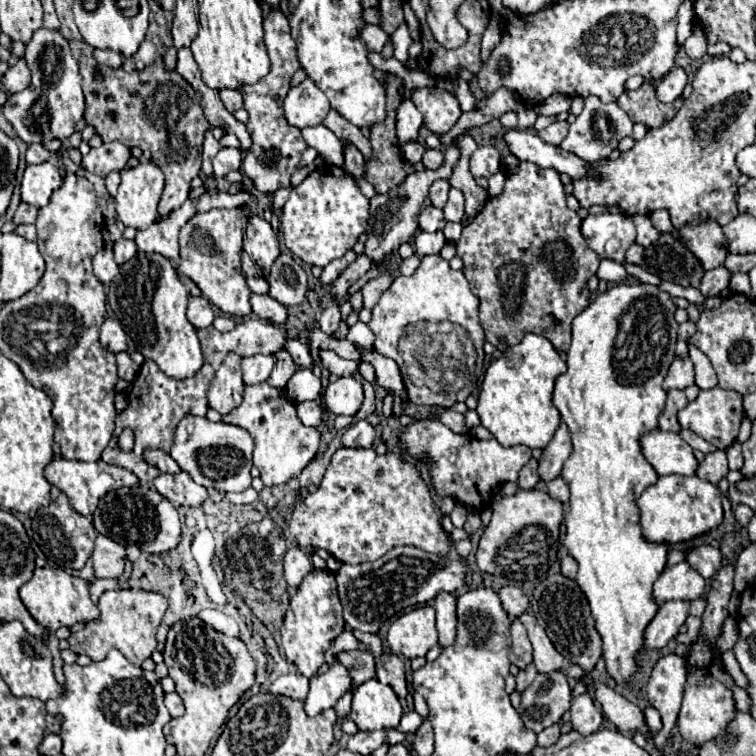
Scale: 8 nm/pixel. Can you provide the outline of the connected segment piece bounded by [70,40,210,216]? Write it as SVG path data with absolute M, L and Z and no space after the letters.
M72 40L70 52L76 58L82 76L86 122L96 128L104 142L118 140L128 148L140 146L144 156L160 166L166 176L164 194L158 206L160 216L182 206L188 198L192 178L200 174L204 132L210 128L192 86L178 72L166 72L162 60L142 72L124 72L122 68L98 64L92 58L92 46L84 40Z

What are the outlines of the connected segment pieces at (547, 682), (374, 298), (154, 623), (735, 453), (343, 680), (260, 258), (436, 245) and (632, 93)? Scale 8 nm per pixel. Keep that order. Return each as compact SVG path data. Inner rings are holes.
M550 672L550 674L538 674L536 680L522 692L522 704L518 708L524 724L534 730L536 734L542 732L544 728L560 722L562 714L570 708L570 700L572 700L572 692L568 686L568 680L562 672Z
M384 260L384 262L380 264L380 268L384 270L384 276L382 276L382 278L374 278L374 280L370 280L368 284L364 284L364 286L360 288L360 292L362 292L362 296L364 296L364 308L368 308L368 310L372 310L372 308L376 306L380 294L392 284L388 260Z
M112 590L112 592L104 592L98 598L98 608L100 608L100 618L94 622L86 622L86 626L76 632L70 634L68 644L70 650L76 654L86 654L92 660L104 660L104 656L116 648L120 650L134 666L140 666L146 658L150 658L150 654L156 648L156 630L162 622L162 616L168 608L168 602L162 594L158 592L146 592L146 590Z
M736 440L728 450L726 450L726 454L728 454L728 462L730 462L730 468L732 470L740 470L742 468L742 464L744 464L744 458L742 458L742 452L740 452L740 442Z
M340 662L330 664L330 670L326 674L318 674L316 678L310 678L310 690L304 702L306 714L316 716L332 708L346 694L348 686L350 686L348 670Z
M252 216L248 222L248 228L246 228L246 242L248 242L248 246L246 246L248 254L268 276L272 262L280 254L278 238L276 238L270 222L266 222L262 216Z
M418 232L414 238L414 248L416 256L426 256L426 254L438 254L442 246L446 244L446 238L442 232Z
M644 82L638 90L626 90L618 98L618 106L622 110L626 110L626 114L634 122L640 122L648 128L658 128L664 122L668 122L670 118L674 118L680 104L682 104L682 100L676 100L670 104L658 102L654 88L648 82Z

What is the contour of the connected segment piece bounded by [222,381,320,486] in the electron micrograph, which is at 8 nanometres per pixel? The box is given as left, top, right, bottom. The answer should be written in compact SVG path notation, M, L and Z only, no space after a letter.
M267 381L256 386L246 386L242 404L222 420L248 430L248 434L254 438L254 466L260 470L260 478L266 486L278 486L298 476L302 468L308 466L308 462L314 458L320 444L318 430L306 428L298 420L294 404Z

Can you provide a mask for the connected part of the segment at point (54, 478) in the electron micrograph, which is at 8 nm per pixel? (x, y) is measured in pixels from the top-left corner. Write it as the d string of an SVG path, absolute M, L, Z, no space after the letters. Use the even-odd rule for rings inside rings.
M54 458L46 470L44 470L44 476L46 480L60 488L72 508L76 512L80 512L82 516L92 516L92 512L96 510L98 502L106 496L108 488L122 488L122 486L138 486L140 480L134 472L126 470L126 468L120 468L120 466L114 466L114 464L106 464L104 460L96 460L96 462L80 462L80 460L66 460L66 458Z

